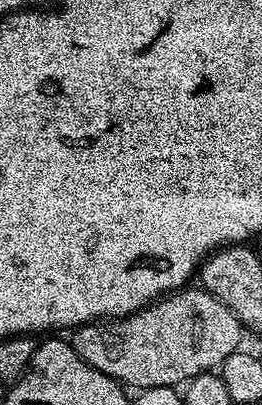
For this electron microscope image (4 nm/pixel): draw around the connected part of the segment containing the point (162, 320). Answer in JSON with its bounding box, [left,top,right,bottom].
[69,285,243,388]

